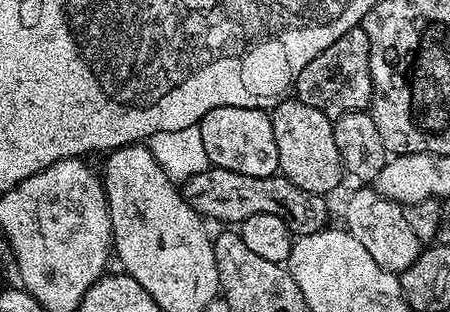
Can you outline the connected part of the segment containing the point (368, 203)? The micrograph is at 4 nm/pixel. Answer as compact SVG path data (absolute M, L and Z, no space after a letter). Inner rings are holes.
M362 185L358 192L346 203L345 230L349 231L368 254L384 269L395 273L401 273L416 261L420 250L420 242L412 233L412 228L404 221L401 203L393 203L388 197L384 197L377 189L370 185Z

